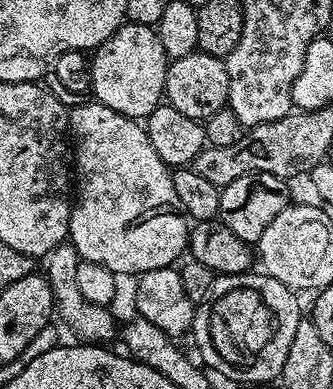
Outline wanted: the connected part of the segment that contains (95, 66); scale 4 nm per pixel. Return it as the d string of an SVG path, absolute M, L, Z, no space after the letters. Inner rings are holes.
M124 22L90 55L91 92L94 101L121 112L121 116L145 120L165 98L165 80L169 59L156 27Z

